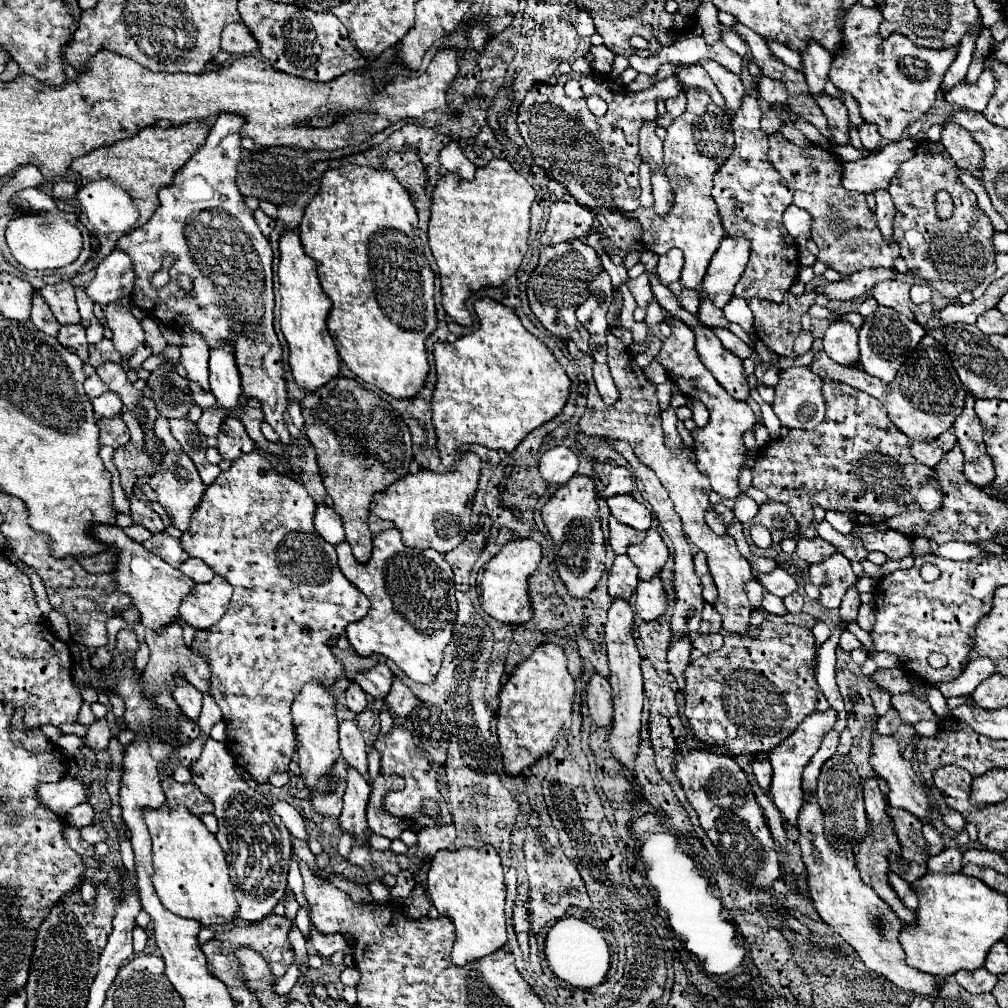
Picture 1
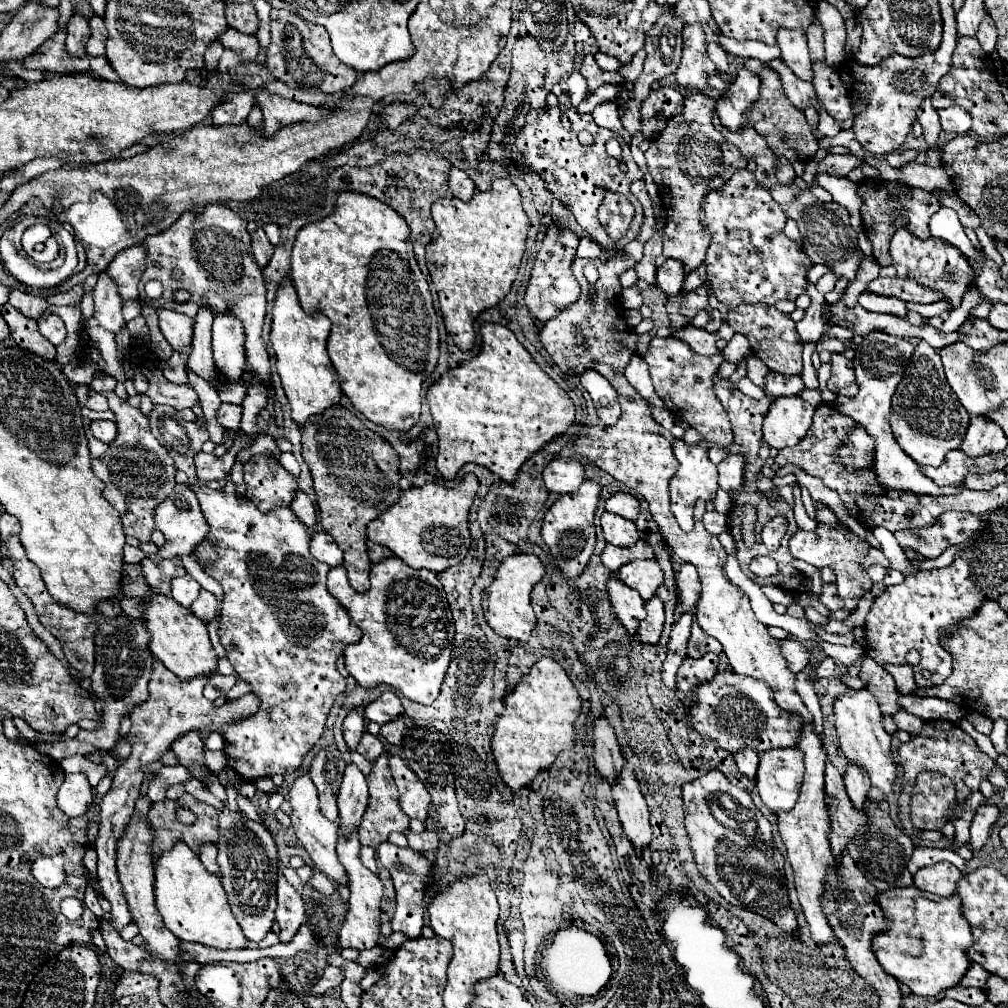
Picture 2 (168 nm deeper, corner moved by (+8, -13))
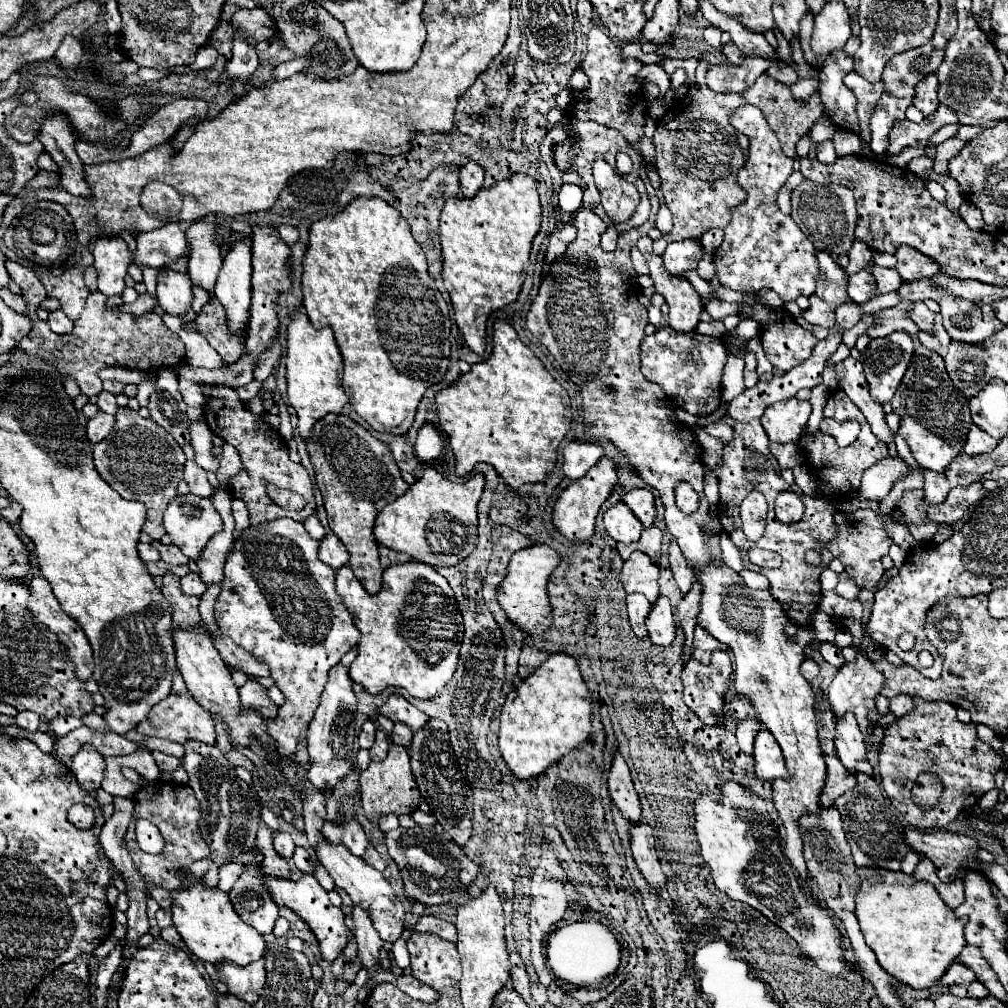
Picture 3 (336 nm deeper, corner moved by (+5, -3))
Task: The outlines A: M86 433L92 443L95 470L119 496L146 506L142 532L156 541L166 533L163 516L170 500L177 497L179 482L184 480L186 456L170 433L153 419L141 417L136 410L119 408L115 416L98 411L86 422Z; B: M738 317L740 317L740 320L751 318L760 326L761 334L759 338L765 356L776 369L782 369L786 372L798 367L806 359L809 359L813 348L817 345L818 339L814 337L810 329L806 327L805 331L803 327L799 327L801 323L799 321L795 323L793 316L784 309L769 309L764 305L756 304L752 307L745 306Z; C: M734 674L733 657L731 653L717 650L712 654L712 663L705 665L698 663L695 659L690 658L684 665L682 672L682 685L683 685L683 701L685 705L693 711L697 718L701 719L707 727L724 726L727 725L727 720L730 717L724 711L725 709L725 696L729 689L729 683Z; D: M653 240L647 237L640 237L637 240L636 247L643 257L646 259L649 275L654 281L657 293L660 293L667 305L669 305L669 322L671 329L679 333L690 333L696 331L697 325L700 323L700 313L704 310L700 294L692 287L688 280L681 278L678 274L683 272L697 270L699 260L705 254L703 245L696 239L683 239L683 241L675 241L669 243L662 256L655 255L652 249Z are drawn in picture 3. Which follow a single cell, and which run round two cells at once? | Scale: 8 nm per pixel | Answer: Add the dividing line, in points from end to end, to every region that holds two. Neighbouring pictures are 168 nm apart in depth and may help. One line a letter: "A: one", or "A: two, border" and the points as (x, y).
A: two, border (114, 416), (115, 420), (106, 437), (92, 446)
B: one
C: one
D: two, border (662, 256), (664, 267), (671, 274), (677, 276)

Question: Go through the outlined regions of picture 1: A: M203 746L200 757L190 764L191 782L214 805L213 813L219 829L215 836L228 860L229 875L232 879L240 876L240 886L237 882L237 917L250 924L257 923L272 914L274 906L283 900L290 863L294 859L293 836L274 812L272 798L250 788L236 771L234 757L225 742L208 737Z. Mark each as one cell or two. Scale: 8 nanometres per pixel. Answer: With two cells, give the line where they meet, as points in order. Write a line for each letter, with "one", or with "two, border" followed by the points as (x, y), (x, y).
A: one

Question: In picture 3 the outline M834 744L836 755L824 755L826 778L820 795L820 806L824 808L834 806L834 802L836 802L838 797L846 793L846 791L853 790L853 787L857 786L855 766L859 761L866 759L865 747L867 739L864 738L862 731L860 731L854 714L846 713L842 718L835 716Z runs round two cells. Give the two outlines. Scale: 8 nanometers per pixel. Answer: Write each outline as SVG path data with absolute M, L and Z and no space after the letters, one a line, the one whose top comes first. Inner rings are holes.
M846 713L842 718L835 716L835 753L850 773L856 772L856 764L866 759L867 739L864 738L854 714Z
M824 755L826 764L826 778L821 789L820 806L828 808L834 806L837 798L846 791L857 786L855 773L850 773L836 755Z

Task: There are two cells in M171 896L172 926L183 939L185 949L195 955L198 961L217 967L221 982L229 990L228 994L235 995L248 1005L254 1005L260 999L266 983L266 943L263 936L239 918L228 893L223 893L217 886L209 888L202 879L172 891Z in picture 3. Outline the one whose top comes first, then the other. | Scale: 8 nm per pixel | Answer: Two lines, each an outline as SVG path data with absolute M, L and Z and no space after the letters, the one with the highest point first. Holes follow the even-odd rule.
M204 881L185 884L184 888L172 891L172 907L170 908L172 926L184 941L184 947L202 963L235 963L247 966L264 958L266 943L263 936L254 927L244 923L235 913L229 894L215 888L209 888Z
M264 958L247 966L235 963L219 963L216 965L221 982L227 986L228 994L235 995L248 1005L254 1005L266 983Z

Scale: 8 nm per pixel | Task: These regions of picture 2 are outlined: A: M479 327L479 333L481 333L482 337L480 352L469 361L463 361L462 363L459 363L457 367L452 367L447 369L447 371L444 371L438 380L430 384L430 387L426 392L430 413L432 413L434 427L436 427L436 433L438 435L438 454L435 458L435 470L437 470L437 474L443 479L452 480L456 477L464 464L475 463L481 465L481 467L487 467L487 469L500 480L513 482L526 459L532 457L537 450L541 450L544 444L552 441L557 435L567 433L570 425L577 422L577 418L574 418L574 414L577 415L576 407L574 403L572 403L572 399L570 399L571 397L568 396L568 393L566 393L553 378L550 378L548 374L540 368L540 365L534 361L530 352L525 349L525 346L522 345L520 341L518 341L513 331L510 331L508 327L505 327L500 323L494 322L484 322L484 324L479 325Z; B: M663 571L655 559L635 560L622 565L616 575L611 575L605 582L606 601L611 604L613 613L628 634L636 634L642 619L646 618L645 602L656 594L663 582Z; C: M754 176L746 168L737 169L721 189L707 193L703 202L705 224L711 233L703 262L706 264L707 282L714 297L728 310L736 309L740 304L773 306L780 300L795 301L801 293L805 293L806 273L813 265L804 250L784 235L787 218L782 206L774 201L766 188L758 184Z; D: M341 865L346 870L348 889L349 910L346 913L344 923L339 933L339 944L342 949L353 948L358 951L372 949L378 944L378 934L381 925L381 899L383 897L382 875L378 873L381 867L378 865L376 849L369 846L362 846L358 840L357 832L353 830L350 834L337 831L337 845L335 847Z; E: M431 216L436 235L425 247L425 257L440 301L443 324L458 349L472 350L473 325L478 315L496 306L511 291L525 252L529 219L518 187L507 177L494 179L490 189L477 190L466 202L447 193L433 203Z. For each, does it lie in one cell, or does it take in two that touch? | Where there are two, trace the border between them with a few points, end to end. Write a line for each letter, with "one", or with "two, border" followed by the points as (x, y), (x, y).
A: one
B: two, border (615, 575), (633, 588), (645, 601)
C: one
D: two, border (362, 846), (359, 851), (361, 862), (377, 872)
E: one

